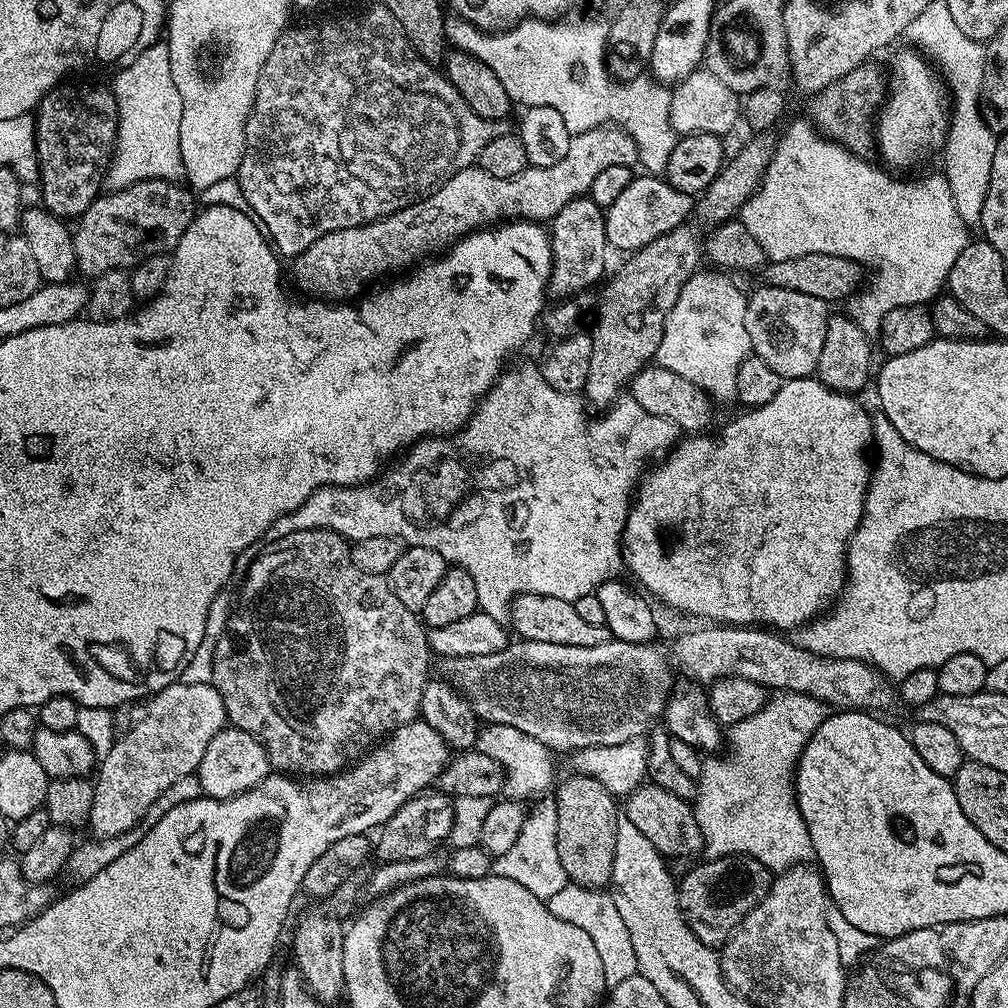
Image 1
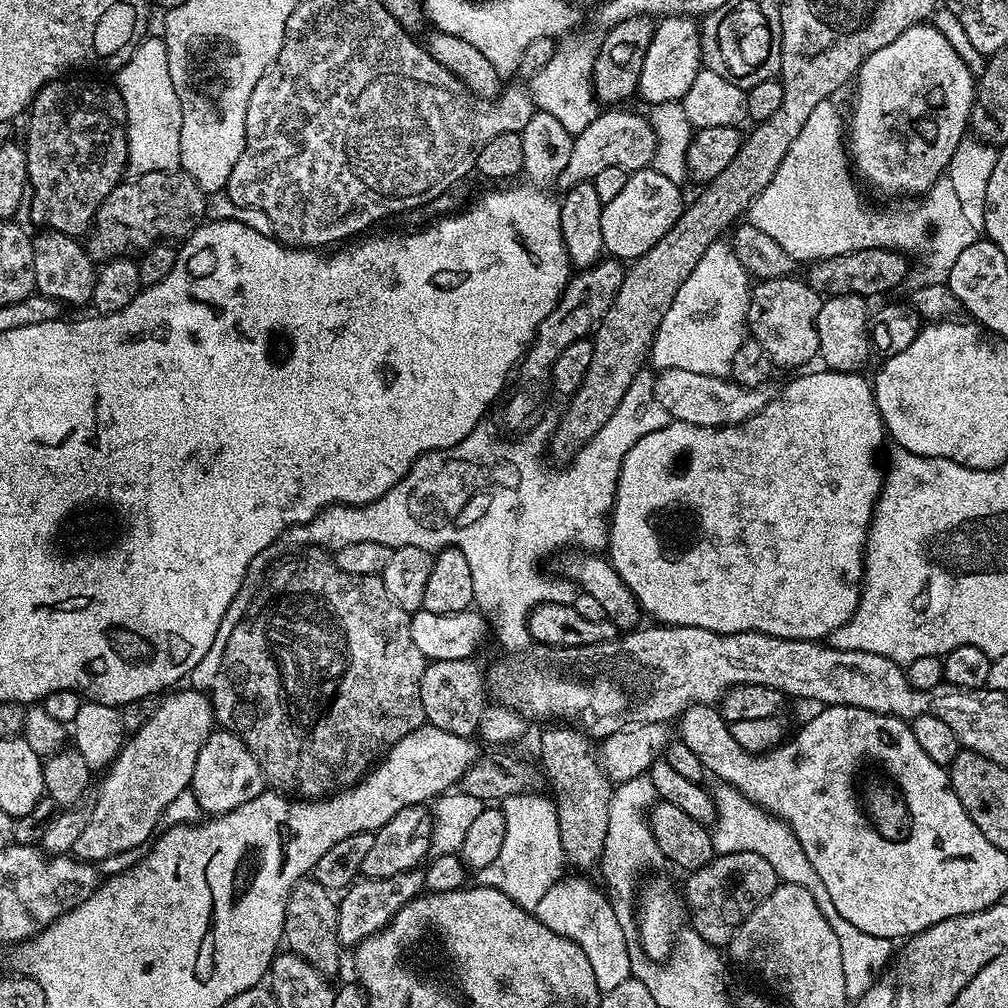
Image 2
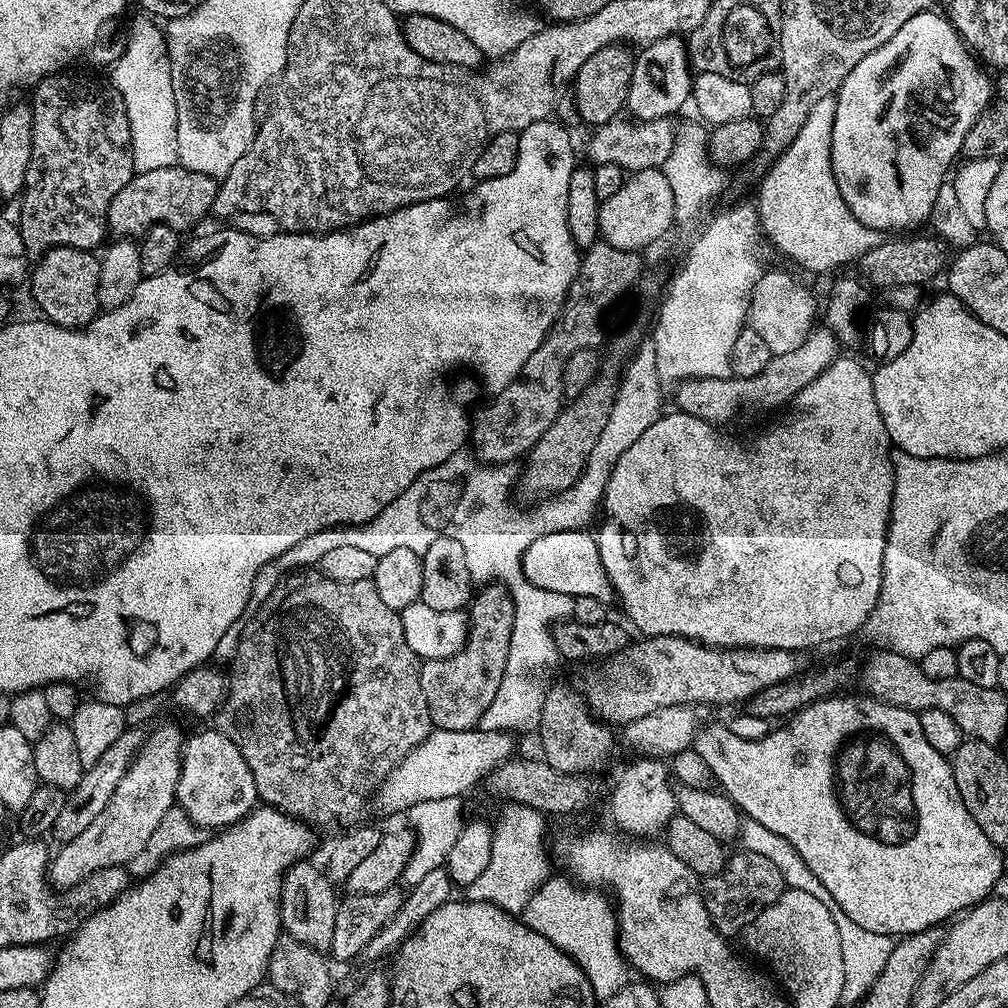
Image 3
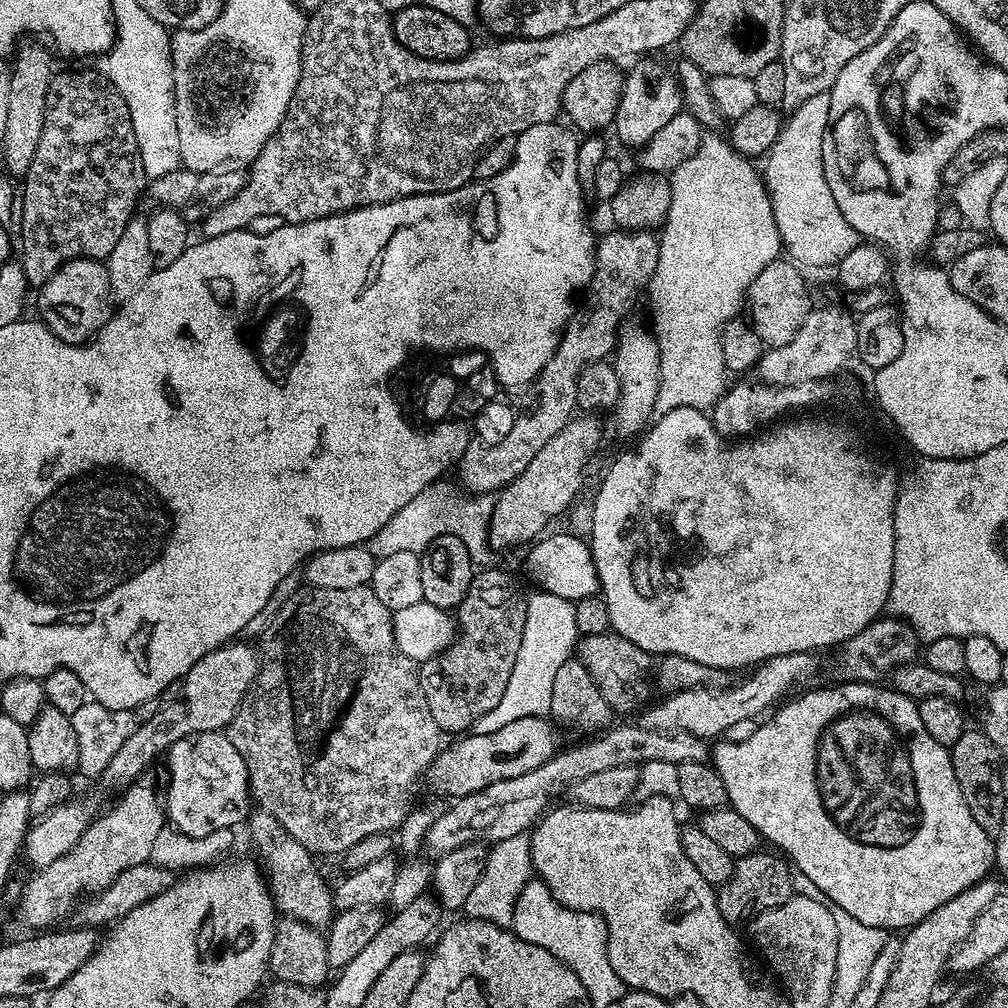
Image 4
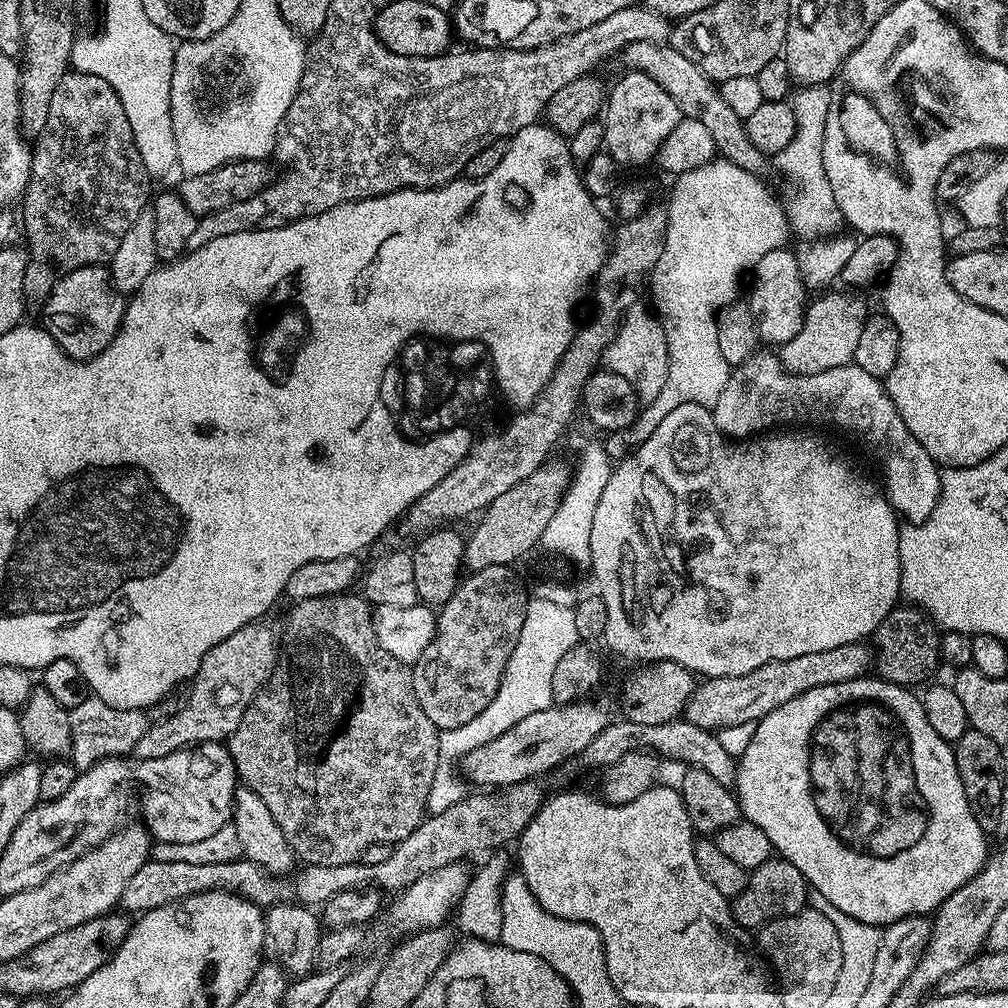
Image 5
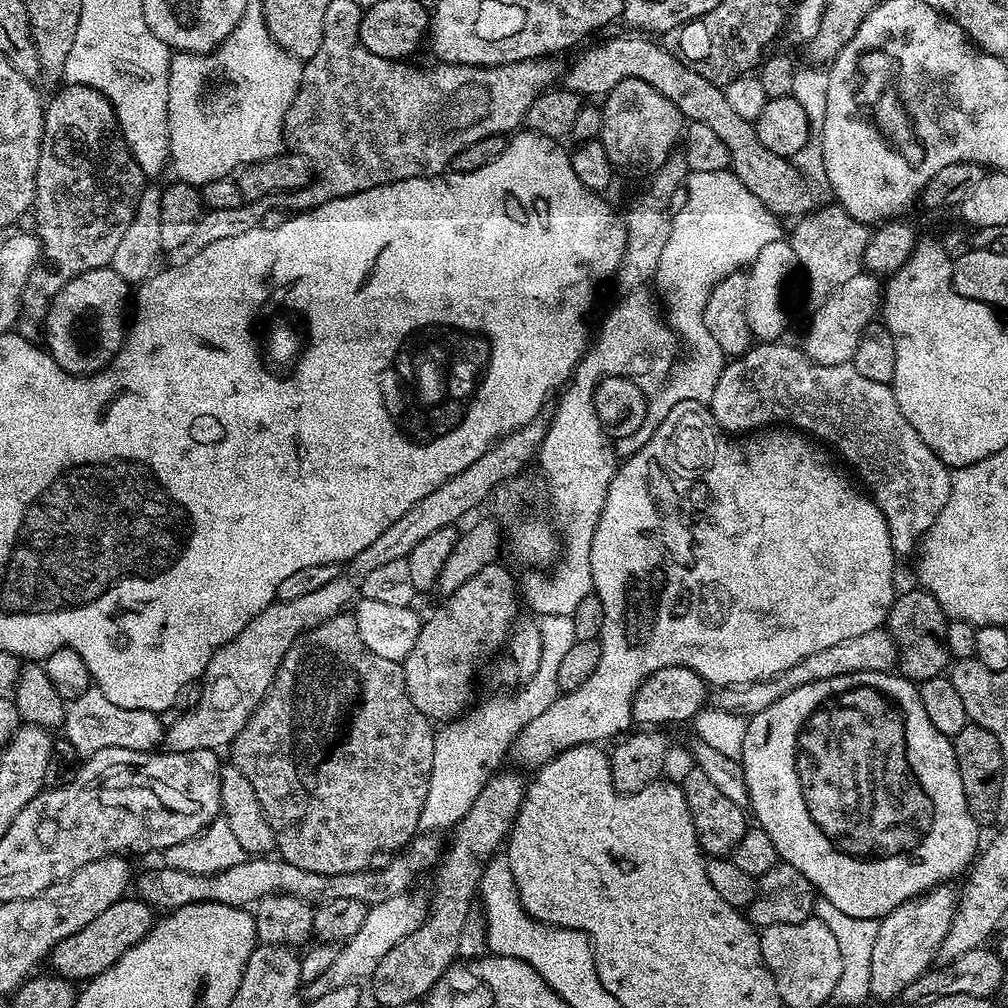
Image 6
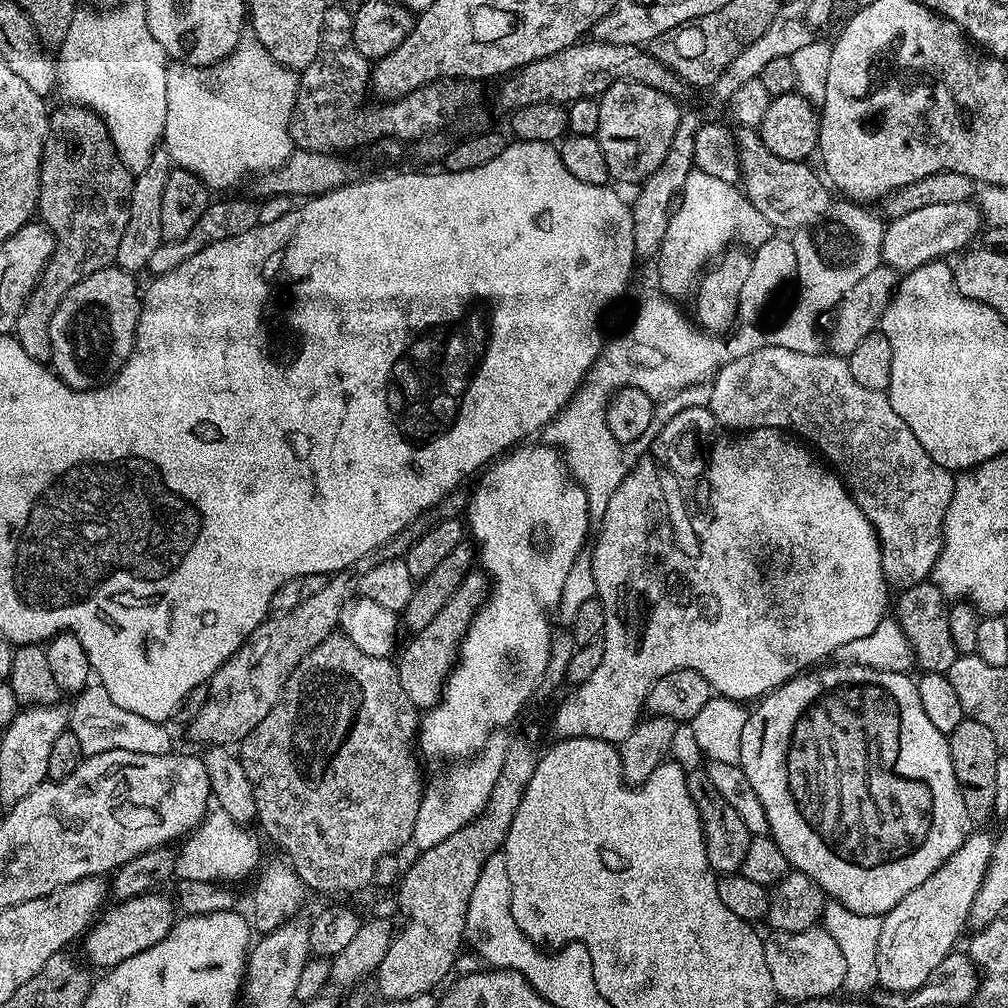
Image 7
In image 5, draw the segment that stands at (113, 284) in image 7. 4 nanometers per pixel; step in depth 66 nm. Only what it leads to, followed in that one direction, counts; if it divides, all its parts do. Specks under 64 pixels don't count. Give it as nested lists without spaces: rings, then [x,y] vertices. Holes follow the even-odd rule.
[[[87,264],[66,274],[44,301],[42,326],[64,353],[74,360],[89,360],[110,346],[124,320],[125,297],[112,285],[107,267]]]

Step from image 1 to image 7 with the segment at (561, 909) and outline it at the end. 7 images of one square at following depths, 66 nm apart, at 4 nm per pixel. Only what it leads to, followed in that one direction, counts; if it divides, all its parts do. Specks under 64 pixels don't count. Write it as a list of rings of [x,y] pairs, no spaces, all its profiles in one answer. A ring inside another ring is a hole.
[[[503,851],[492,852],[487,862],[480,869],[474,891],[468,899],[467,918],[465,923],[465,939],[478,952],[479,956],[492,968],[510,969],[522,973],[544,972],[544,976],[560,976],[560,968],[568,968],[568,976],[576,976],[576,948],[582,943],[574,942],[555,949],[551,955],[539,945],[527,939],[524,932],[518,930],[510,912],[509,876],[505,872],[505,856]],[[528,952],[528,964],[512,964],[512,960],[520,960]],[[568,956],[568,960],[564,960]]]

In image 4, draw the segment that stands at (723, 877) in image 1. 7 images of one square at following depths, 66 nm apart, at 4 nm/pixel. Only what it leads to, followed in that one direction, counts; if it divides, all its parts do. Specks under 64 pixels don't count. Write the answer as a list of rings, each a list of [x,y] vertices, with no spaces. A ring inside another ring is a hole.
[[[757,850],[749,856],[739,857],[732,865],[732,874],[728,881],[719,885],[716,893],[718,910],[728,924],[740,926],[742,923],[743,925],[751,921],[753,916],[762,914],[774,906],[782,906],[782,902],[786,902],[794,894],[794,888],[792,888],[794,872],[789,861],[783,855],[764,851]]]

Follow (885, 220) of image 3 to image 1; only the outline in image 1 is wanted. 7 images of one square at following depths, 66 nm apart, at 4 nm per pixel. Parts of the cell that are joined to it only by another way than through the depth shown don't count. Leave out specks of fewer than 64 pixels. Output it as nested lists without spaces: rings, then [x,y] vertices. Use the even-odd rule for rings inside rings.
[[[908,51],[912,52],[900,52],[892,60],[890,87],[874,124],[874,144],[889,169],[912,168],[930,159],[948,138],[950,93],[945,81],[919,51]]]

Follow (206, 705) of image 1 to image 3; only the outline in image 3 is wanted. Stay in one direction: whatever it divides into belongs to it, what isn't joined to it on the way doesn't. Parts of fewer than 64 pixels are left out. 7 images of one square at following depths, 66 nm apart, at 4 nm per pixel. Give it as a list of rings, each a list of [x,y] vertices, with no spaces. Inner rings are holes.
[[[168,724],[145,739],[122,782],[118,782],[118,790],[114,790],[106,810],[102,810],[102,814],[98,814],[98,818],[78,834],[78,838],[61,843],[60,853],[51,857],[50,880],[57,889],[73,888],[90,874],[103,872],[105,868],[131,865],[132,859],[133,863],[145,855],[150,838],[154,838],[154,830],[158,830],[158,822],[162,822],[162,818],[166,818],[166,810],[176,804],[185,743],[185,733],[180,733],[176,724]]]

